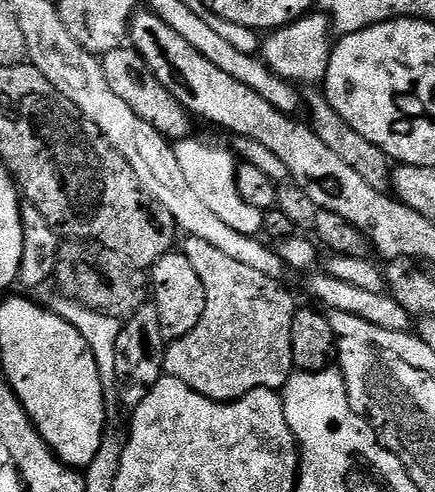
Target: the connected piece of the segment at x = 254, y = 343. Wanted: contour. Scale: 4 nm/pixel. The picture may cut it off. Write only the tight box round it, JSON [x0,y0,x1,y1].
[164,235,298,401]

